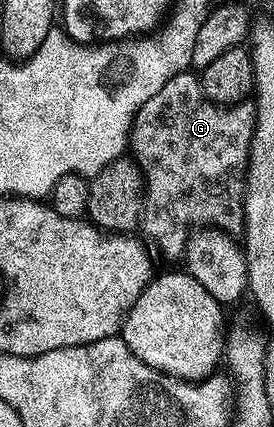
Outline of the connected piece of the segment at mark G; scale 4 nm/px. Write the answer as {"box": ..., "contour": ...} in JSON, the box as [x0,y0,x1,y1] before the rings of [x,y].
{"box":[129,71,256,260],"contour":[[[192,71],[175,74],[175,78],[171,78],[171,82],[166,82],[163,90],[158,90],[153,97],[147,98],[147,102],[143,102],[143,106],[139,106],[139,110],[133,119],[133,128],[129,132],[129,148],[131,149],[132,159],[136,160],[137,165],[141,167],[141,175],[145,178],[145,205],[141,211],[139,228],[140,231],[145,231],[146,237],[144,236],[144,239],[154,249],[157,247],[167,259],[173,260],[176,256],[178,259],[184,253],[185,244],[189,241],[191,229],[194,226],[212,226],[230,234],[237,234],[242,231],[245,222],[245,206],[243,203],[243,197],[245,195],[245,172],[249,169],[249,147],[251,146],[251,138],[253,137],[256,121],[256,103],[246,102],[228,106],[213,104],[203,94],[201,81]]]}

